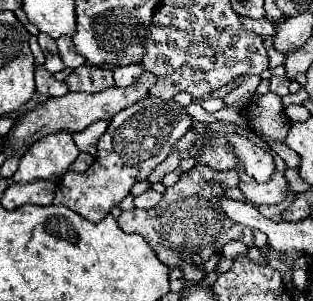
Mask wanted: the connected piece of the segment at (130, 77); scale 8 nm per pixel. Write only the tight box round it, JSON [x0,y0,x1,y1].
[114,65,144,87]

